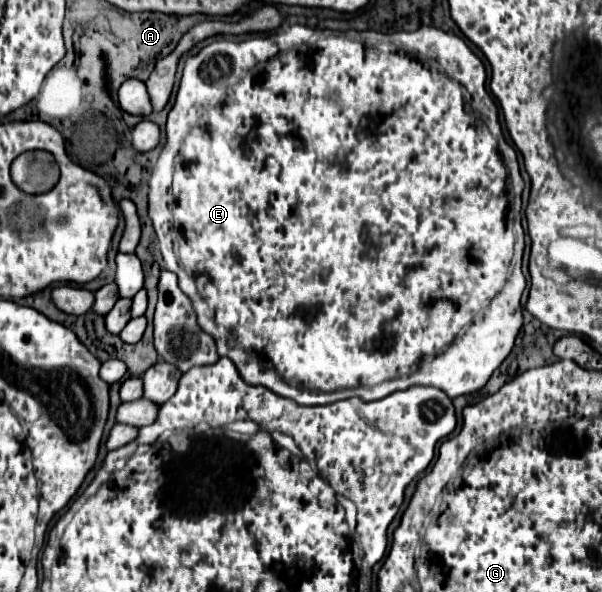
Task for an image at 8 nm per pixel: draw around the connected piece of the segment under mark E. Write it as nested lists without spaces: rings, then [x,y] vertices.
[[[294,25],[294,27],[282,29],[282,31],[264,35],[264,37],[250,37],[250,39],[244,39],[244,41],[238,41],[238,43],[226,41],[226,39],[212,41],[210,45],[202,47],[202,51],[198,55],[192,55],[192,57],[186,59],[180,89],[178,89],[176,101],[174,101],[174,107],[168,113],[166,145],[162,147],[158,163],[156,163],[156,167],[152,171],[152,177],[150,177],[148,215],[154,223],[154,229],[156,229],[156,235],[158,235],[158,241],[160,241],[163,266],[166,267],[166,270],[177,275],[180,289],[192,299],[192,305],[196,309],[200,327],[216,339],[218,353],[232,359],[232,363],[236,365],[236,369],[240,371],[240,375],[246,383],[264,385],[270,391],[274,391],[276,395],[292,399],[298,405],[328,405],[328,403],[336,403],[336,401],[350,399],[350,397],[360,397],[364,401],[376,401],[376,399],[382,399],[382,397],[386,397],[394,391],[408,389],[412,385],[432,385],[432,387],[442,389],[450,399],[454,399],[458,395],[466,395],[466,393],[474,393],[474,391],[482,389],[486,385],[486,381],[490,379],[490,375],[510,355],[510,351],[514,347],[514,339],[516,339],[516,335],[522,327],[520,295],[526,287],[526,279],[522,272],[525,235],[521,224],[524,181],[518,173],[518,163],[506,163],[504,165],[502,156],[517,156],[517,151],[502,135],[502,127],[498,123],[498,107],[496,107],[494,99],[490,97],[491,94],[487,91],[486,80],[484,63],[470,51],[470,47],[460,37],[456,37],[452,33],[446,33],[442,29],[436,29],[436,27],[422,27],[422,29],[412,31],[412,33],[406,33],[406,31],[396,33],[394,43],[364,45],[364,43],[354,41],[354,39],[328,37],[322,31],[314,31],[310,27]]]

